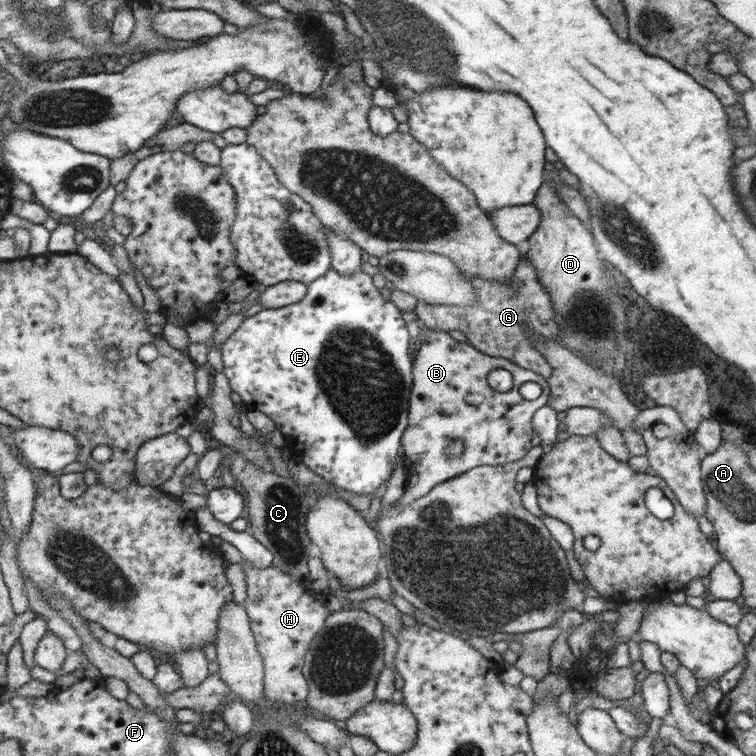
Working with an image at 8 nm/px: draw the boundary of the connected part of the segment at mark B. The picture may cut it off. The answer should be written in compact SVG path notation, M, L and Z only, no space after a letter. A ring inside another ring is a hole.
M423 329L420 332L419 348L417 348L415 355L412 371L414 373L412 395L409 396L408 424L404 428L401 439L401 446L404 448L402 453L405 456L402 463L407 472L406 487L400 499L394 504L395 506L403 506L403 508L407 504L411 504L412 500L417 500L427 494L435 484L472 468L483 465L500 466L519 460L531 448L532 416L545 404L545 400L549 396L545 377L541 378L536 373L523 369L511 361L487 356L452 333ZM495 369L507 370L511 374L512 388L510 392L495 392L487 384L487 374ZM528 380L539 384L541 388L540 395L534 400L525 400L519 395L519 385ZM451 440L463 442L461 444L463 452L461 452L459 462L447 460L443 454L445 446Z

